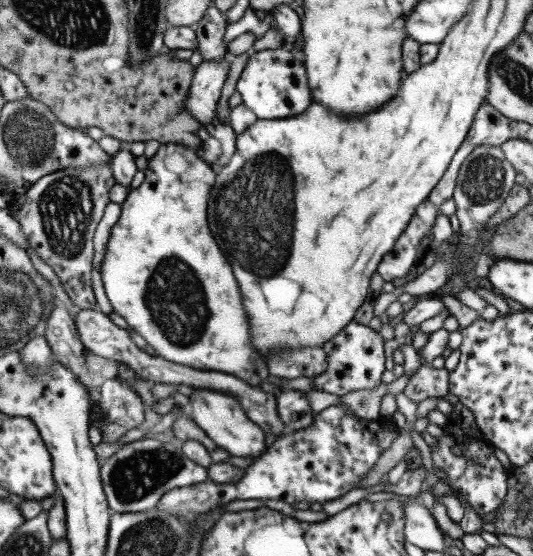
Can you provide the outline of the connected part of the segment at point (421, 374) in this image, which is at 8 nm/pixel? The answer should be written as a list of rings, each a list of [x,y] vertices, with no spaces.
[[[429,363],[420,365],[415,373],[408,378],[408,380],[404,381],[405,387],[401,390],[404,393],[404,396],[413,403],[419,403],[427,398],[438,398],[444,396],[452,396],[450,391],[448,390],[448,378],[449,372],[446,367],[440,367],[440,369],[436,369],[436,367],[432,367]]]

